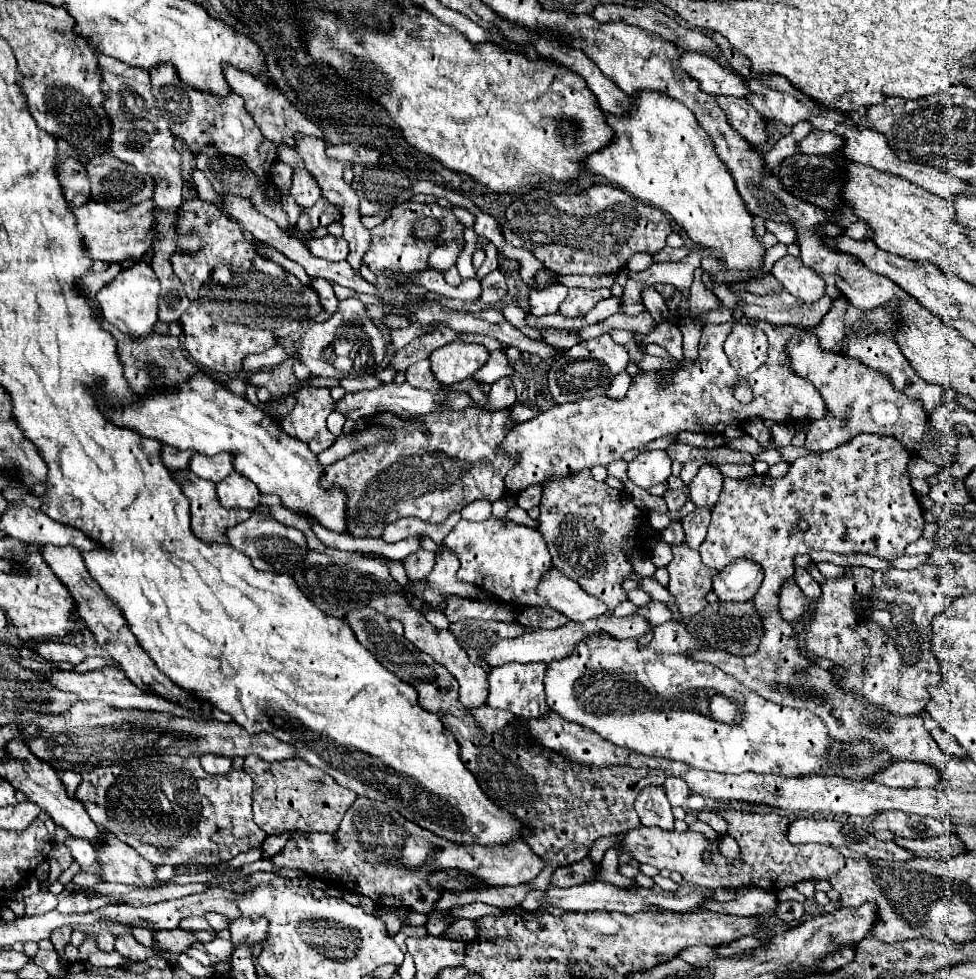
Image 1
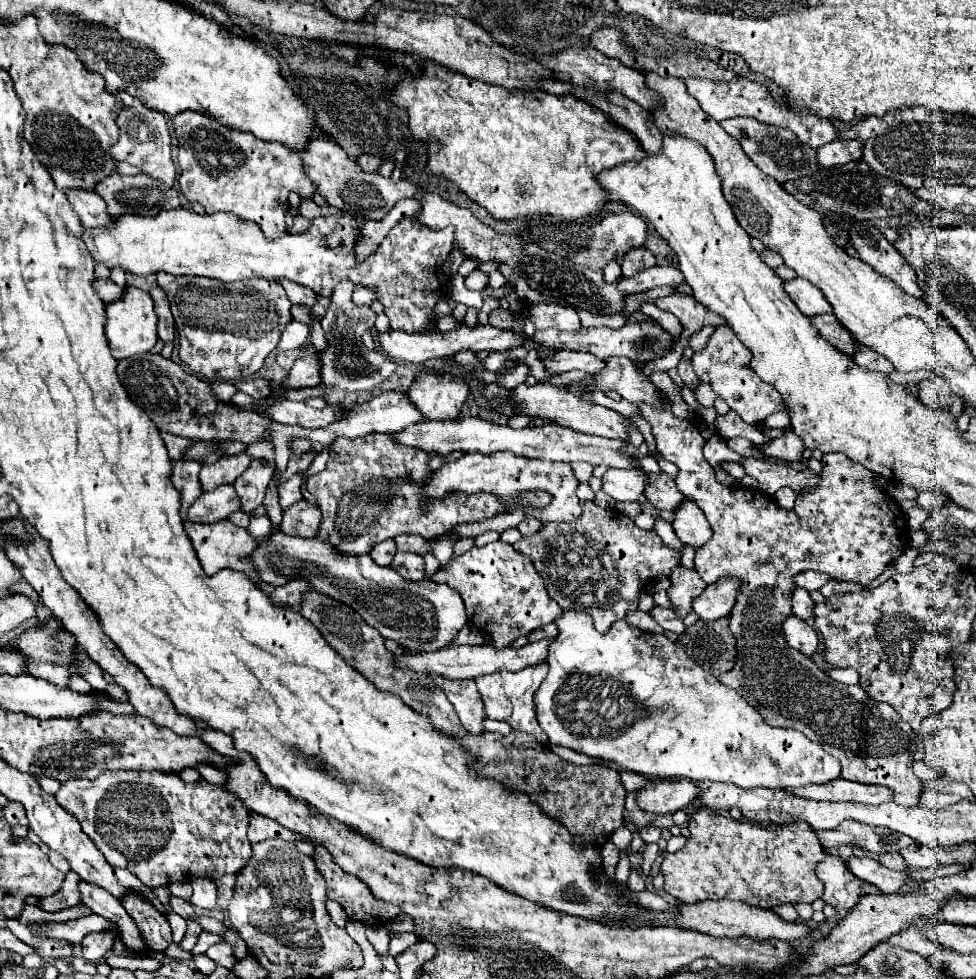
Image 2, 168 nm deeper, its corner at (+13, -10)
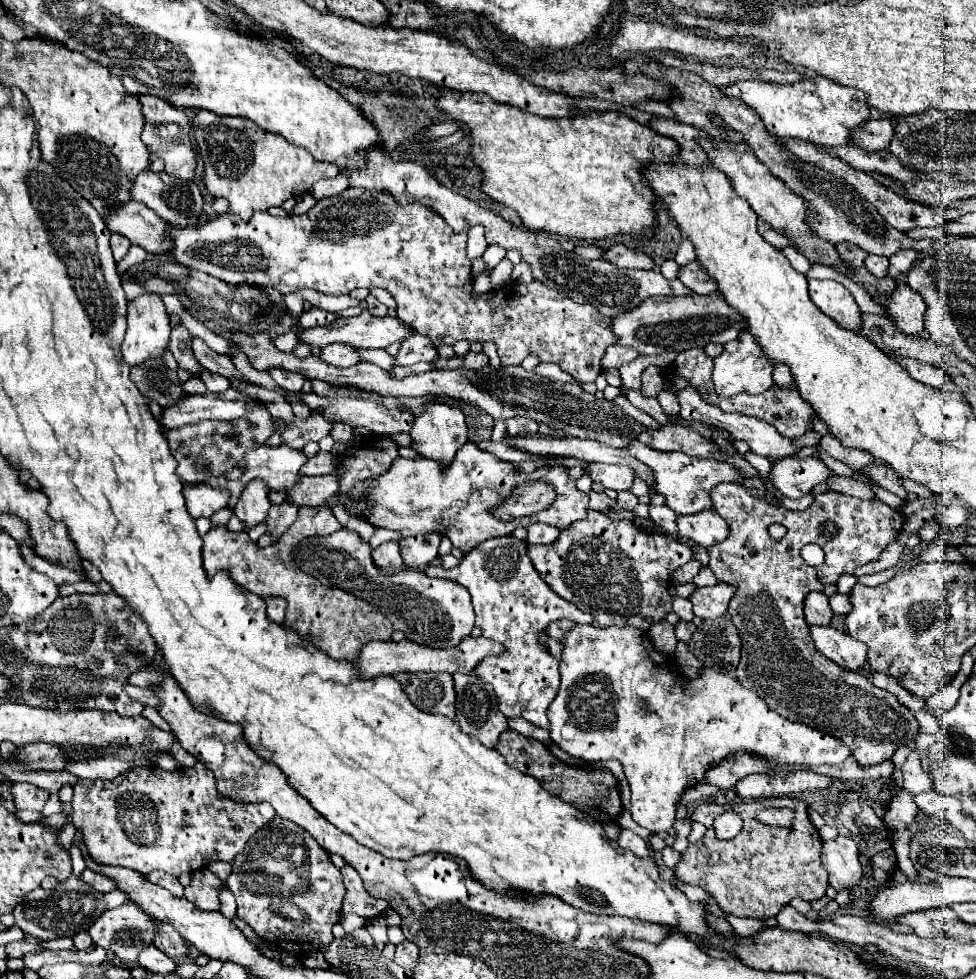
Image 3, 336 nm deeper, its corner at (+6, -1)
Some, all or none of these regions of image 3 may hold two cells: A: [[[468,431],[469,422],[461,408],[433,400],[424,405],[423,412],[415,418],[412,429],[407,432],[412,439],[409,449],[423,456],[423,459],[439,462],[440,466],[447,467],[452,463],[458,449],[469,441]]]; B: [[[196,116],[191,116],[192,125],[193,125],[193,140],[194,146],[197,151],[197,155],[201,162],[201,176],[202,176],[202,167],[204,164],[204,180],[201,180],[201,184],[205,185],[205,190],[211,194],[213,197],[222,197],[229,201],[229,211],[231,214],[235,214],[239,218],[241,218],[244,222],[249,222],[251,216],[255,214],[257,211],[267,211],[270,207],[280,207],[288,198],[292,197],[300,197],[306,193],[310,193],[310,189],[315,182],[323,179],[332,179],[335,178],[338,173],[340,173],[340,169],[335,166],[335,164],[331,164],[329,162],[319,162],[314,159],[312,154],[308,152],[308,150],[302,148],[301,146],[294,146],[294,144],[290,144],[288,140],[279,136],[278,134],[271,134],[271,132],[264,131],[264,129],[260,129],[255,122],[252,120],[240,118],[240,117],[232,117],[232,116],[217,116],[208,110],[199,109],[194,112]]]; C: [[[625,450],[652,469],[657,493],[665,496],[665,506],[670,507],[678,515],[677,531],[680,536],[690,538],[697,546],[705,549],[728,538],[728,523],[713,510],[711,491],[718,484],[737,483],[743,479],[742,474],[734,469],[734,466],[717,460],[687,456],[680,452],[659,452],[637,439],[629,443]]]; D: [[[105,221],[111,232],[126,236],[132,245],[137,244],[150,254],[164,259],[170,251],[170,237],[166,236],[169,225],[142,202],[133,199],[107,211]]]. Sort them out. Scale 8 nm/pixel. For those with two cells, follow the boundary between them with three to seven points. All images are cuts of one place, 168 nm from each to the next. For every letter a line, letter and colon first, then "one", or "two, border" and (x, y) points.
A: one
B: one
C: two, border (712, 509), (695, 513), (678, 515)
D: one

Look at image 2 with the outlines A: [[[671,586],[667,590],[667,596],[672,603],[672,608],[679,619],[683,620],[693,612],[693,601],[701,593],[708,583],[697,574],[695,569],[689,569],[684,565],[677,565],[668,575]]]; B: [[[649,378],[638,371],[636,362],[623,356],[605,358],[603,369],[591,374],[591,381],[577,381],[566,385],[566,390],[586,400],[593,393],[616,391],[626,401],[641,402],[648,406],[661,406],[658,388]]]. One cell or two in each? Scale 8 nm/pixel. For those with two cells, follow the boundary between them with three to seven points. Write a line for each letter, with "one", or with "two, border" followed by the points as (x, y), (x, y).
A: one
B: one

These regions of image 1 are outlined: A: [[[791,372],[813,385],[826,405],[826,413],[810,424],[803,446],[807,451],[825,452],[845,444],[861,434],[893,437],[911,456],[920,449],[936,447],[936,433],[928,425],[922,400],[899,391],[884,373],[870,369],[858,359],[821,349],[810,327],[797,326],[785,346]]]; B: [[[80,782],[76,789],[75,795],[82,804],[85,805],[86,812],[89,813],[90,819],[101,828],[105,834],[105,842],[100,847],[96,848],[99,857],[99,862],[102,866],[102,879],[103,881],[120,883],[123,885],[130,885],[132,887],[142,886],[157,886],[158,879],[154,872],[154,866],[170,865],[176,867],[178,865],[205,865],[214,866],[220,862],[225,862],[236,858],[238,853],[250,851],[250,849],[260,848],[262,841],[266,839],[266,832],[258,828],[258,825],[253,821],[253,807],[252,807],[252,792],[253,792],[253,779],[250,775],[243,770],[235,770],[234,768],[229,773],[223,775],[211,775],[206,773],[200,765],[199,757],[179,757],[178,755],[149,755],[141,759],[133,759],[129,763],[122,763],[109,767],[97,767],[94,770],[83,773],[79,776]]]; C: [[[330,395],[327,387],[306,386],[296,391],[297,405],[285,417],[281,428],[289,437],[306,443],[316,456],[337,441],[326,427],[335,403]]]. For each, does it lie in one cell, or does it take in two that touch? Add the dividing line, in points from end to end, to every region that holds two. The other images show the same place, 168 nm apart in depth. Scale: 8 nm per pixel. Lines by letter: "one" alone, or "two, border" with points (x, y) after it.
A: one
B: two, border (105, 834), (108, 831), (111, 832), (154, 865)
C: one

